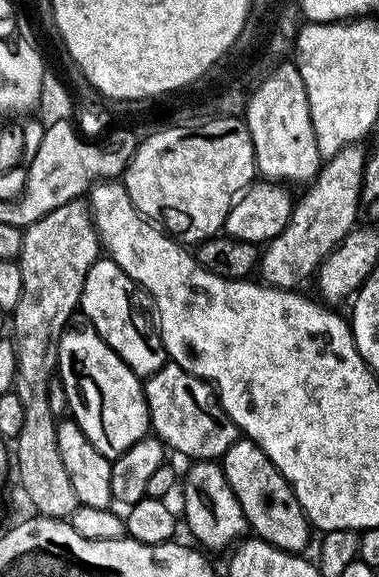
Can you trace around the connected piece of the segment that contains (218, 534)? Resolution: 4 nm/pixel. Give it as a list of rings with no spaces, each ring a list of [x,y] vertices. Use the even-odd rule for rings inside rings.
[[[194,460],[189,465],[186,475],[183,478],[181,475],[180,478],[182,514],[186,517],[186,526],[190,529],[191,536],[199,542],[195,542],[199,547],[207,551],[222,549],[225,551],[233,547],[247,533],[244,508],[240,508],[240,500],[236,500],[236,492],[232,492],[232,484],[228,484],[217,461]]]

